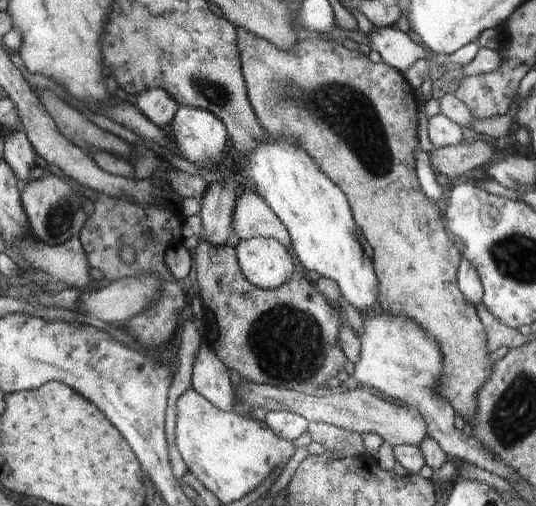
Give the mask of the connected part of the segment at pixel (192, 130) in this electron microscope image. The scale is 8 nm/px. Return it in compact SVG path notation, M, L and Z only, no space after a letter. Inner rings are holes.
M179 105L173 120L173 132L175 133L175 154L180 154L187 161L197 167L213 167L223 159L223 148L227 145L228 131L223 122L209 110Z

